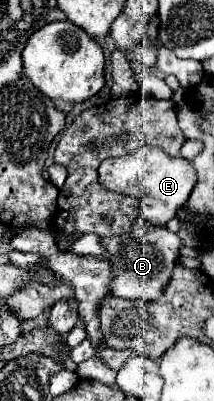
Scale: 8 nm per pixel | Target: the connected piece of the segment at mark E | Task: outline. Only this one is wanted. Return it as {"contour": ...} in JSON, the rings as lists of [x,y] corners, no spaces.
{"contour":[[[143,145],[125,157],[105,159],[99,165],[98,174],[101,183],[109,189],[123,195],[135,195],[141,203],[141,215],[149,223],[161,227],[167,225],[167,221],[173,219],[175,213],[187,203],[189,193],[197,183],[197,171],[191,161],[183,157],[171,157],[155,145]]]}

